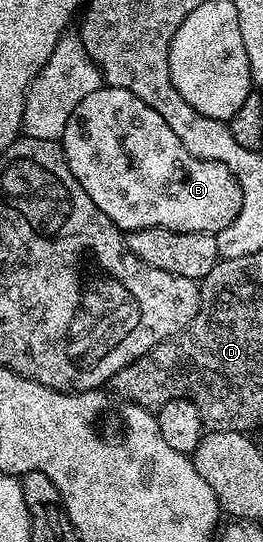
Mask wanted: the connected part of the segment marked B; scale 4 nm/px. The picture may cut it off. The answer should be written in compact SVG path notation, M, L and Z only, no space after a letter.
M104 84L97 92L89 92L89 96L73 108L61 145L77 184L89 192L89 200L124 232L160 226L177 232L216 235L221 228L233 224L237 212L241 212L241 188L233 172L229 172L225 164L193 156L185 144L177 140L173 128L161 120L160 114L153 112L145 100L133 96L133 92L125 92L125 88Z

